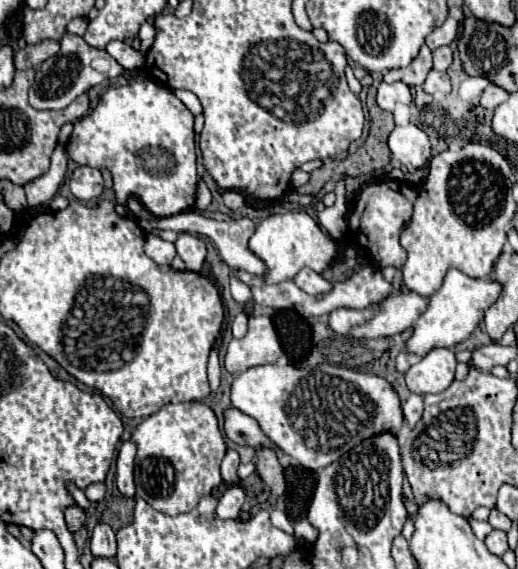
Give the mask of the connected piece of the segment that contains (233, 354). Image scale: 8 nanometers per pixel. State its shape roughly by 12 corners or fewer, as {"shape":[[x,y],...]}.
{"shape":[[249,316],[249,330],[231,340],[229,374],[275,364],[281,344],[269,316]]}

